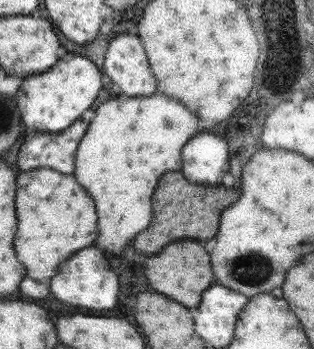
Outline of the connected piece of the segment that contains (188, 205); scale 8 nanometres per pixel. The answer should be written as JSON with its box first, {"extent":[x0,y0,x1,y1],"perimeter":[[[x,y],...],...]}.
{"extent":[131,171,238,255],"perimeter":[[[167,171],[158,180],[158,187],[152,195],[152,223],[136,234],[131,240],[136,251],[146,255],[156,255],[170,241],[182,239],[210,239],[218,228],[218,217],[224,207],[232,205],[238,199],[238,191],[225,187],[221,183],[211,186],[208,184],[191,184],[178,171]]]}

